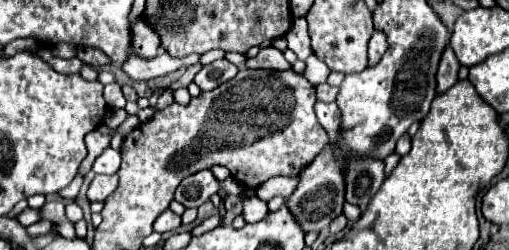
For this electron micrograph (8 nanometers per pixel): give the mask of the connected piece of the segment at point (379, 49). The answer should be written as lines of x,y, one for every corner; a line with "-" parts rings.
376,29
370,43
368,43
368,61
370,61
370,65
376,65
382,59
382,55
386,53
386,49
388,49
386,41
388,41
388,35
384,31

